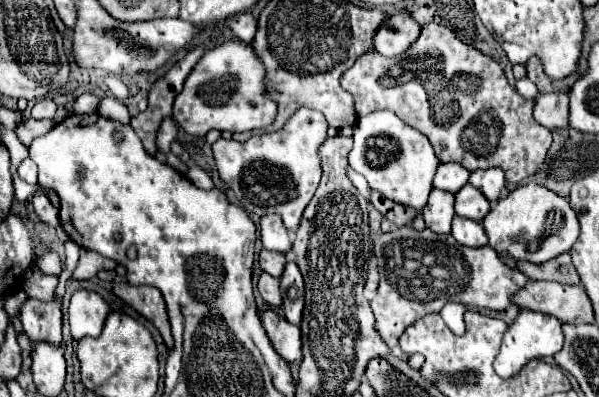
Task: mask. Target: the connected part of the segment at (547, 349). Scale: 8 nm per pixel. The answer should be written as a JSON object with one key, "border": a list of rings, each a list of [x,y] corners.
{"border":[[[523,308],[523,310],[519,310],[519,316],[515,318],[515,322],[505,330],[501,350],[493,362],[493,368],[501,378],[513,378],[519,374],[519,370],[529,360],[555,356],[561,350],[561,346],[563,346],[561,322],[549,314],[541,314],[541,312],[533,312],[533,310]]]}

